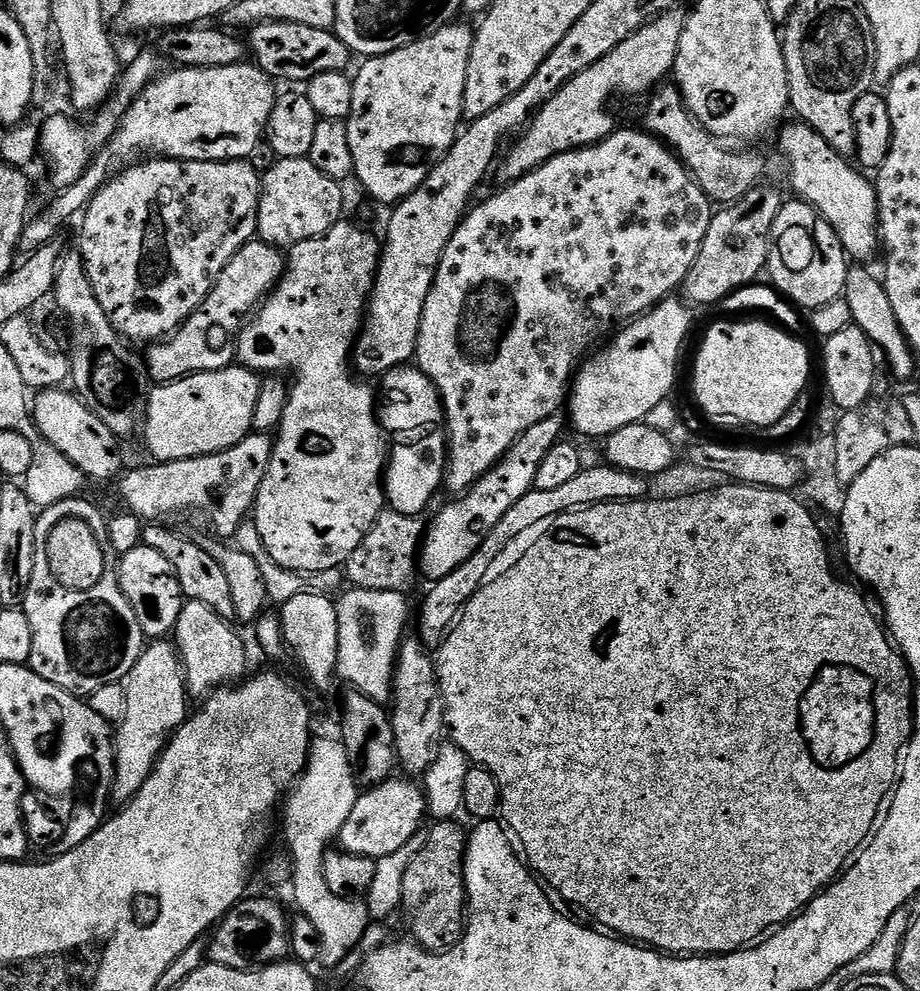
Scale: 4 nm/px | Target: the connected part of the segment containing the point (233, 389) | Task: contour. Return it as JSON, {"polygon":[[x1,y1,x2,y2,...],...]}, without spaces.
{"polygon":[[233,366,153,387,146,396,146,421,142,426,151,459,163,462,209,456,245,440,252,432,261,383,261,377,249,368]]}

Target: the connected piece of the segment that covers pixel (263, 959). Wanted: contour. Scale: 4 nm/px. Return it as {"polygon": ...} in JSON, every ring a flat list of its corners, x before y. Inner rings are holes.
{"polygon":[[251,896,232,907,211,933,208,940,208,960,211,963,246,972,249,969,256,970,261,966,279,964,289,959,292,950,292,926,289,913,284,913,283,906,268,896]]}

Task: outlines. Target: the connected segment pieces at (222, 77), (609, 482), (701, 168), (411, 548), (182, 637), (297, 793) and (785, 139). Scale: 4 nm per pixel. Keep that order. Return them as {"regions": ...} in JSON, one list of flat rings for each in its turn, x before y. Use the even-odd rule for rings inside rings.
{"regions":[[[241,62,238,64,231,64,230,66,222,66,221,68,185,68,183,66,177,67,176,72,172,72,169,76,161,75,159,78,156,78,148,85,148,88,145,89,143,93,136,100,133,101,131,107,129,107,128,112,125,113,124,119,120,122,120,126,117,129,115,135,113,135,108,144,102,148,97,155,93,158,92,164,82,174,82,178,78,182,74,182,69,188,63,189,59,193,57,200,45,210,41,216,33,215,31,219,25,223,24,233,20,239,20,248,25,251,25,253,31,254,37,252,44,244,53,243,57,239,56,235,60,232,60,227,71,218,72,215,77,212,77,214,83,213,87,209,88,205,91,204,92,199,100,193,100,189,112,179,114,173,118,174,124,170,128,165,131,165,133,162,139,161,140,156,143,152,152,152,153,157,156,158,167,158,169,160,248,160,251,157,251,152,255,150,259,144,262,144,262,141,265,139,268,123,270,122,270,114,274,110,276,105,276,97,278,95,277,85,274,83,271,76,268,76,262,71,262,69,257,68,255,63,252,62]],[[585,467,578,474,574,474,574,478,570,478,570,482,566,482,566,486,562,486,558,490,530,491,526,494,526,498,522,498,522,502,515,504,506,514,506,518,502,518,502,522,498,522,498,526,494,526,490,538,486,538,486,542,482,542,480,549,466,563,458,566,458,570,454,570,446,578,435,581,429,587,432,589,429,590,428,597,425,598,424,605,420,608,419,637,422,640,436,642,440,632,442,632,442,628,450,622,450,618,459,619,460,611,458,606,462,606,462,600,466,602,466,596,470,597,470,592,477,592,476,584,480,582,482,574,486,572,488,564,494,560,498,550,502,550,502,546,510,538,520,534,526,526,532,526,532,524,536,524,538,520,546,518,546,516,553,519,556,516,582,508,594,508,596,504,642,500,649,495,649,481,645,477,635,472,624,472,620,468,603,467]],[[661,86,647,97,648,109,644,112,643,131,664,141,680,157,681,162,687,166,688,173,696,179,709,200,720,206,735,204,750,189,761,183,760,171,764,168,763,162,746,152,731,152,728,149,731,147,725,146,711,132,707,132,692,116,684,104,679,87,668,87]],[[386,508,380,512,366,538,350,556,344,567,353,587,378,590,379,592,401,591,416,570,419,547,423,541,426,524,421,517,404,515]],[[188,600,185,603,176,623,174,643,184,660,184,677,188,680,188,690,193,697,207,697,213,690,235,685,245,679,248,652,244,649,243,638,232,627,229,621,210,610,206,602]],[[316,738,308,749,307,766,291,785,282,804,284,836,288,839,287,851,292,861,290,889,296,899,295,911,314,922,322,937,320,960,328,968,342,963,363,942,370,925,367,903,364,900,337,898,322,874,326,854,337,843,342,826,346,826,346,817,350,815,350,810,354,810,354,802,360,793,343,743,336,738]],[[795,122,779,133,780,152,788,167,788,180,795,195,805,204,811,204,838,234,840,245,853,261,864,262,882,248,880,227,880,202,876,185,868,180,859,167,851,168,849,161,838,155,813,128],[864,175,864,176,863,176],[856,259,856,260,855,260]]]}

